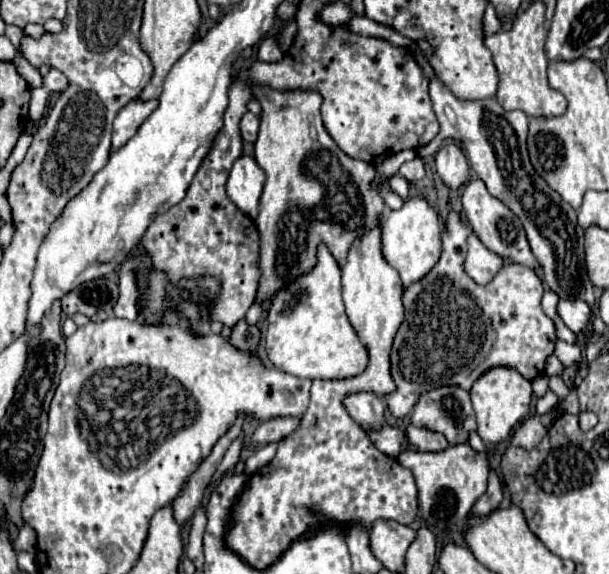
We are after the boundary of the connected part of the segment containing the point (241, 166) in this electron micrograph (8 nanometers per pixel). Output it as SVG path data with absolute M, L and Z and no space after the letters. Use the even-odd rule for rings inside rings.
M241 155L233 163L233 169L227 181L227 195L245 215L255 219L263 183L265 183L265 173L261 171L261 167L257 167L255 157Z

